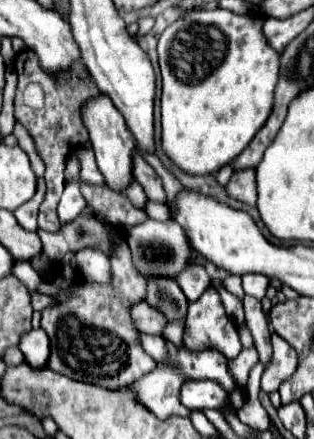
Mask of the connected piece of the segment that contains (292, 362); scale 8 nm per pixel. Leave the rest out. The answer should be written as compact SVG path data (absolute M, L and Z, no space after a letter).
M273 334L271 336L271 344L273 344L273 356L261 377L260 389L265 394L271 394L279 388L281 382L285 382L287 378L293 376L293 372L297 370L297 352L293 346L289 346L281 336Z

